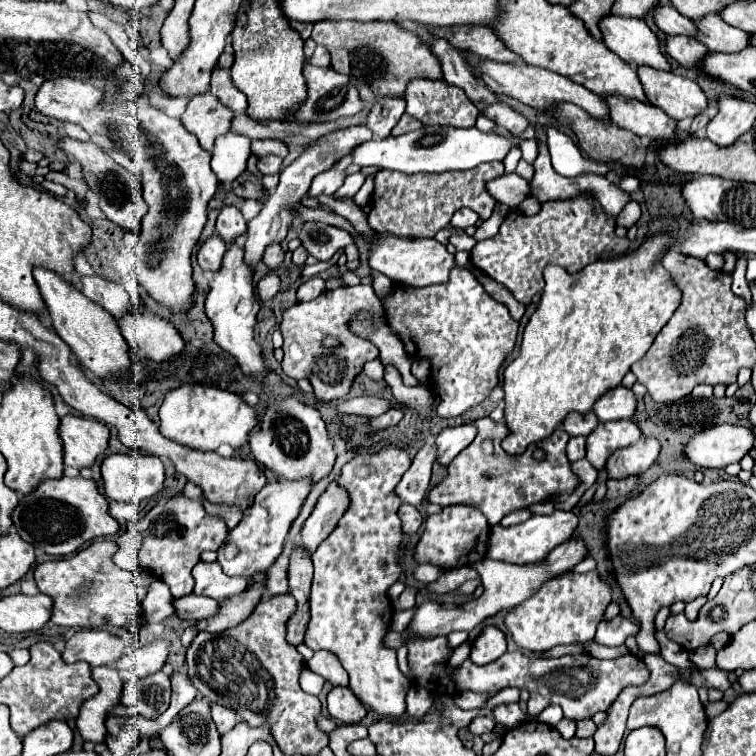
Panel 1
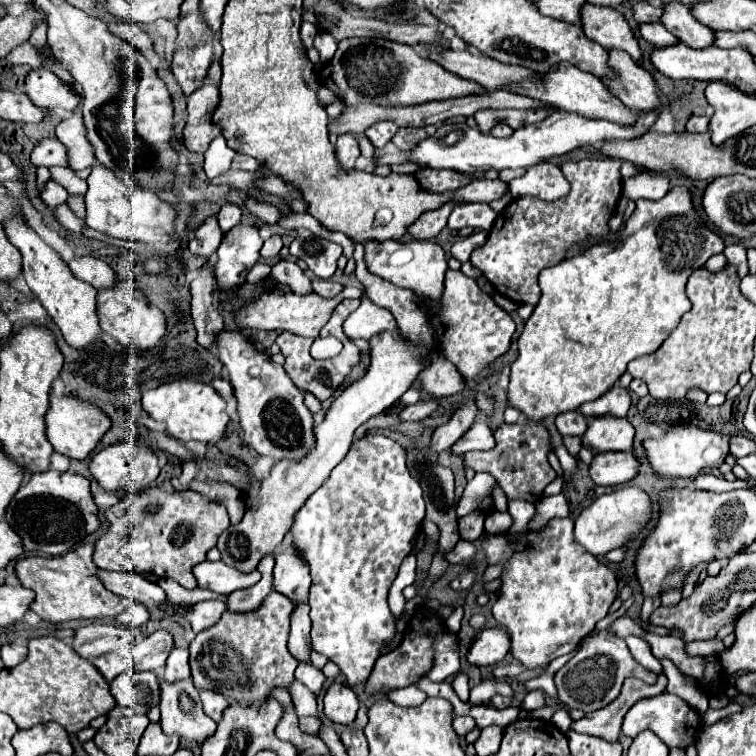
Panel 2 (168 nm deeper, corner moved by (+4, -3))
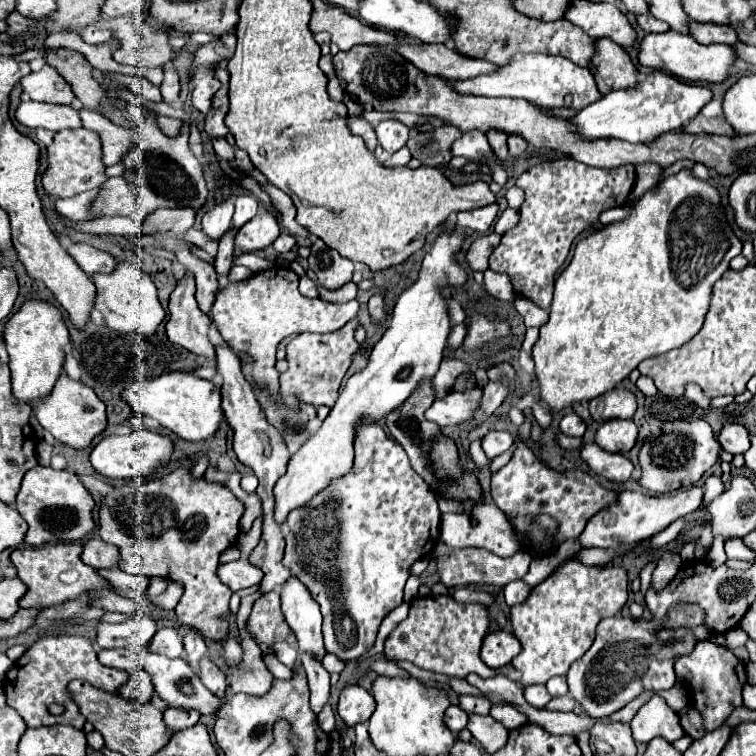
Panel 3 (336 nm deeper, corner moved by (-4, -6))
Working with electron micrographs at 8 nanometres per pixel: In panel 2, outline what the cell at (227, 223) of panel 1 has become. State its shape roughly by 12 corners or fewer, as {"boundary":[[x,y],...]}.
{"boundary":[[225,203],[219,211],[219,227],[227,233],[241,223],[241,207]]}

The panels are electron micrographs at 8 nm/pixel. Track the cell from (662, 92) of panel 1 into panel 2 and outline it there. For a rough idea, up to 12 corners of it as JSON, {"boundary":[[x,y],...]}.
{"boundary":[[609,49],[603,83],[623,105],[661,105],[655,79],[629,53]]}

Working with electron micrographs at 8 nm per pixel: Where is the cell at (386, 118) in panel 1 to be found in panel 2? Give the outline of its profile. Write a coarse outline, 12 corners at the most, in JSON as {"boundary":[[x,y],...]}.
{"boundary":[[381,121],[365,131],[365,137],[383,149],[395,133],[393,121]]}

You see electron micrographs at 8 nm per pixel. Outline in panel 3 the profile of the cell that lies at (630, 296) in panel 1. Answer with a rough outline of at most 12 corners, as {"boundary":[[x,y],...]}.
{"boundary":[[681,170],[583,238],[533,346],[571,408],[703,326],[741,254]]}

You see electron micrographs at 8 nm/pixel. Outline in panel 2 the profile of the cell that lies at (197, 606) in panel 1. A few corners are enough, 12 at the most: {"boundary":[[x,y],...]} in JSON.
{"boundary":[[99,569],[109,591],[147,607],[167,603],[163,589],[137,573]]}

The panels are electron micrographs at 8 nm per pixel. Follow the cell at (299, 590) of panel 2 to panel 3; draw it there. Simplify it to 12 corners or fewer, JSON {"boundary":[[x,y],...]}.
{"boundary":[[295,576],[281,586],[281,612],[299,652],[321,660],[319,604]]}

